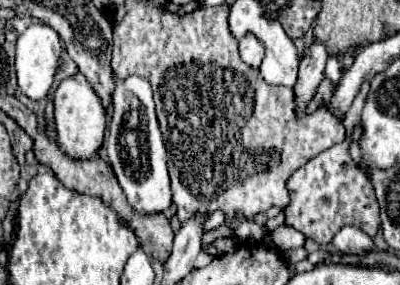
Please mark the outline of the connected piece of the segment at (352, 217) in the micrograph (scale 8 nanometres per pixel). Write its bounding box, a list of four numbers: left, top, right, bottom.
[283,82,381,244]

